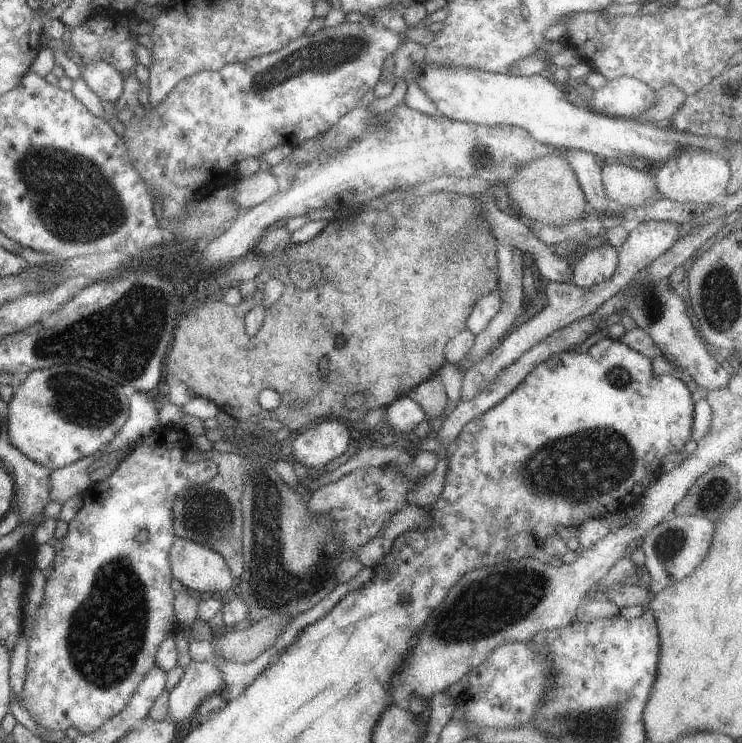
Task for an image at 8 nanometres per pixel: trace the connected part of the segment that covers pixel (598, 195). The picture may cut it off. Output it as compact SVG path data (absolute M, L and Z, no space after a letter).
M564 148L561 155L567 160L569 168L573 170L573 174L575 174L584 194L586 204L591 206L593 210L605 212L608 199L603 192L603 188L601 188L600 167L602 161L590 152L574 148Z

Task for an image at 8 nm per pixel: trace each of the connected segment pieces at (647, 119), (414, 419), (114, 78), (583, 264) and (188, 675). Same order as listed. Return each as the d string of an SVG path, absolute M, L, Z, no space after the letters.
M667 85L659 90L654 91L655 102L651 108L647 108L645 112L641 112L639 116L632 118L635 124L667 124L671 116L675 114L675 110L686 99L685 94L675 88L675 86Z
M405 395L393 400L384 410L381 424L387 424L396 435L410 432L426 418L423 410Z
M87 62L80 68L81 79L101 100L117 100L123 86L123 76L107 62Z
M606 243L577 253L568 284L577 288L591 288L591 285L607 280L617 266L616 249Z
M190 661L168 692L166 720L174 723L187 719L206 696L221 693L225 688L223 676L213 664Z

